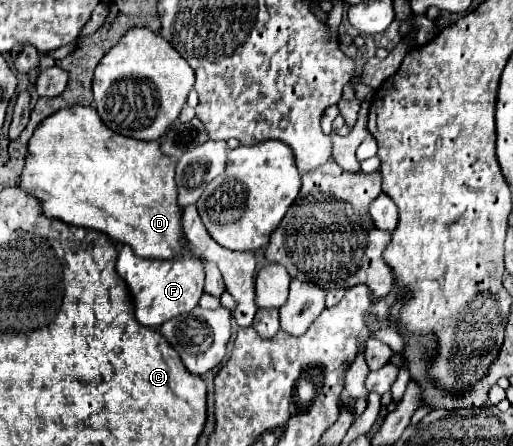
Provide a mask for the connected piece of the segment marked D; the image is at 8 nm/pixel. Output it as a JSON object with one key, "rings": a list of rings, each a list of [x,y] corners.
{"rings":[[[73,105],[73,107],[65,107],[61,111],[55,111],[53,115],[45,117],[45,121],[39,123],[37,131],[33,133],[33,137],[29,139],[29,145],[27,145],[27,153],[25,153],[25,167],[19,175],[19,189],[23,189],[25,193],[33,195],[39,203],[41,203],[41,209],[47,217],[55,217],[55,219],[61,219],[69,225],[75,225],[75,227],[87,227],[87,229],[95,229],[95,231],[101,231],[105,235],[109,235],[113,241],[119,241],[119,243],[127,243],[131,245],[133,253],[139,255],[139,257],[147,257],[147,259],[171,259],[177,251],[183,249],[183,245],[187,245],[187,241],[183,239],[181,235],[181,207],[177,205],[177,187],[175,187],[175,163],[161,153],[159,149],[159,141],[137,141],[137,139],[131,139],[131,137],[125,137],[125,135],[117,135],[115,131],[111,131],[97,115],[95,107],[83,107],[83,105]]]}

